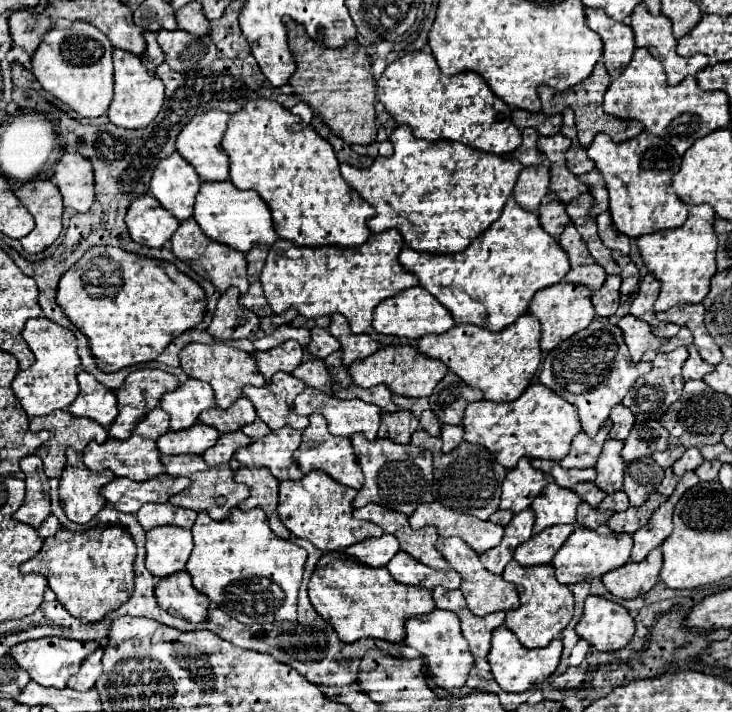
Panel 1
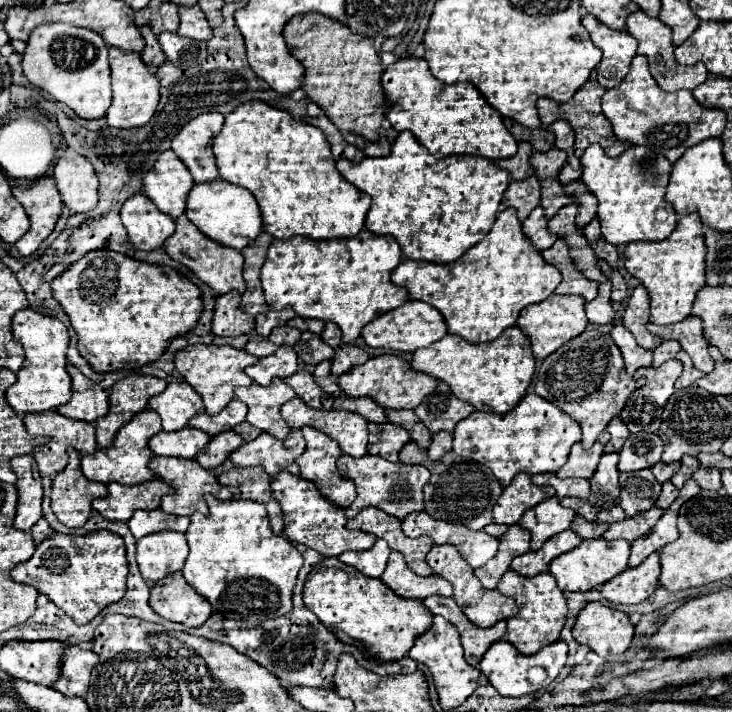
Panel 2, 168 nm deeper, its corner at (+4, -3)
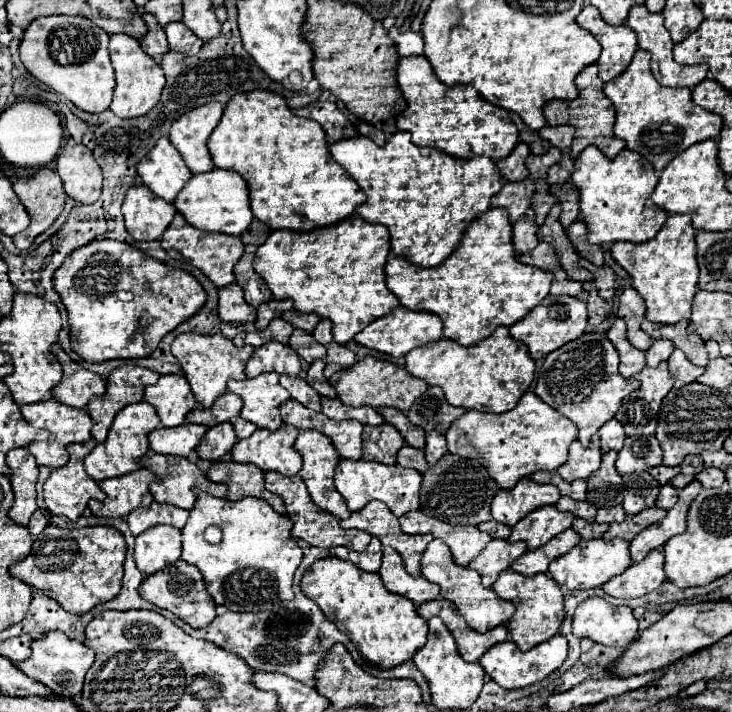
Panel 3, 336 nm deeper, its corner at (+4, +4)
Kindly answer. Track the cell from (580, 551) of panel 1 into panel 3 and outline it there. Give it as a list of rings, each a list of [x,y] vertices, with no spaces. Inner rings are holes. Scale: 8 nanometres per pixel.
[[[588,539],[588,541],[580,541],[576,545],[576,549],[568,551],[564,557],[558,557],[556,561],[552,561],[548,571],[550,571],[552,579],[562,587],[590,589],[590,587],[600,587],[608,579],[624,573],[630,567],[630,563],[632,563],[632,559],[630,559],[630,551],[628,551],[628,541],[624,541],[624,539],[612,539],[612,541]]]

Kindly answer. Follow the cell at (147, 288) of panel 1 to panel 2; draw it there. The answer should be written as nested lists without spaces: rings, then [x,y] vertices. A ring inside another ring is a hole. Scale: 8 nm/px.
[[[112,250],[84,254],[52,280],[52,292],[78,334],[78,352],[96,372],[130,370],[158,360],[174,338],[196,326],[202,312],[200,288],[186,276]]]

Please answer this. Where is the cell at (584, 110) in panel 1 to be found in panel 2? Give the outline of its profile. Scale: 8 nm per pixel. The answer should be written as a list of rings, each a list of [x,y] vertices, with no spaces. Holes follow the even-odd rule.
[[[592,74],[590,80],[588,80],[588,84],[582,86],[582,88],[572,96],[572,100],[566,102],[566,104],[554,102],[554,100],[548,100],[548,98],[540,98],[540,100],[538,100],[538,114],[540,114],[540,120],[542,120],[544,126],[548,126],[548,124],[552,124],[552,122],[556,122],[556,120],[566,120],[566,122],[574,128],[574,132],[576,132],[576,150],[574,150],[574,156],[578,156],[578,158],[580,158],[582,152],[584,152],[590,144],[594,144],[594,142],[604,148],[606,156],[620,156],[624,150],[630,148],[628,142],[616,140],[616,136],[614,136],[614,132],[612,132],[612,126],[610,126],[610,120],[602,114],[600,100],[602,100],[604,92],[606,92],[606,90],[598,84],[596,74]]]

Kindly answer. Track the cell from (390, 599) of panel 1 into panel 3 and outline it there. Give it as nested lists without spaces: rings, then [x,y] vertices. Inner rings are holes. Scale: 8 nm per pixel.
[[[324,557],[304,573],[300,587],[322,609],[326,619],[358,645],[362,657],[380,669],[412,659],[412,653],[426,641],[428,621],[416,613],[416,605],[410,599],[390,593],[378,573],[362,571],[338,557]]]

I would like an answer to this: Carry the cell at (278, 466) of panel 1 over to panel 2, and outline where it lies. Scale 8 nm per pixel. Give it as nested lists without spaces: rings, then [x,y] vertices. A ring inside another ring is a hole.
[[[292,430],[286,440],[276,440],[270,434],[260,434],[252,442],[244,442],[230,454],[234,466],[262,466],[268,476],[276,476],[282,470],[298,474],[296,458],[304,452],[304,436],[300,430]]]

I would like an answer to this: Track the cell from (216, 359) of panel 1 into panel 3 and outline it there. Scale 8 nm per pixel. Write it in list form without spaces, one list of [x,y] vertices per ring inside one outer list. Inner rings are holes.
[[[184,333],[174,339],[172,343],[172,355],[178,359],[184,377],[188,379],[192,393],[196,401],[204,407],[210,407],[220,395],[226,393],[226,383],[228,379],[246,379],[244,365],[254,353],[254,347],[244,345],[236,347],[228,337],[224,335],[196,335],[196,333]]]

